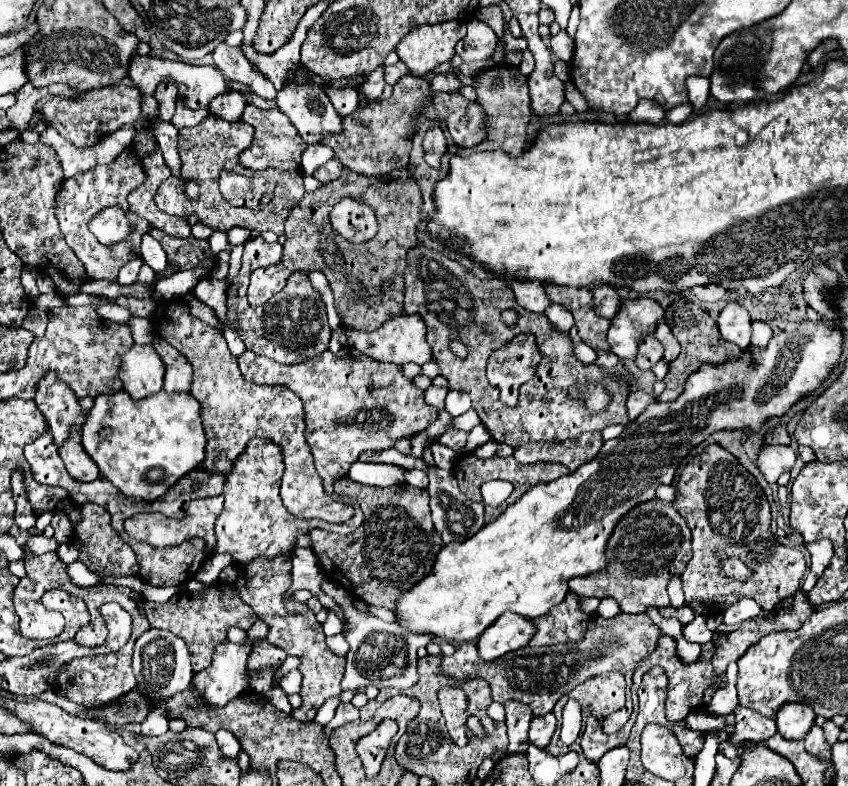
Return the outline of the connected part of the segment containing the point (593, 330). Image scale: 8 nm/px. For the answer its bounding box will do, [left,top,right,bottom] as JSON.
[544,286,610,350]

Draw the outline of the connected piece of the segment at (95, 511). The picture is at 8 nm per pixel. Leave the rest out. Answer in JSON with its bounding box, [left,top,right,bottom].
[72,504,138,578]

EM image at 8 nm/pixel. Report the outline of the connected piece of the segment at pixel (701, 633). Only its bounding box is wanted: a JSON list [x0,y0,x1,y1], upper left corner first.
[682,614,712,644]

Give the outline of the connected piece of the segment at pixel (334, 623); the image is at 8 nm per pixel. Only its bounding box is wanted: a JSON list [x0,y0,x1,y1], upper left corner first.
[322,608,340,636]

